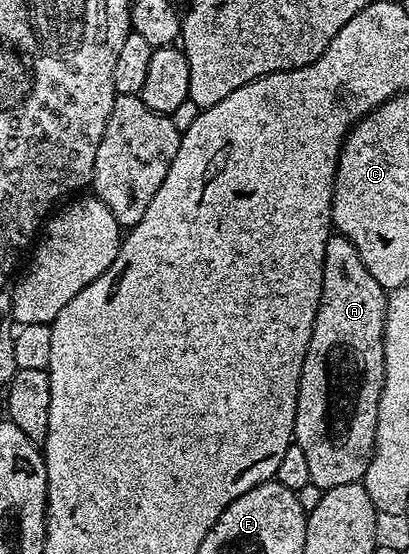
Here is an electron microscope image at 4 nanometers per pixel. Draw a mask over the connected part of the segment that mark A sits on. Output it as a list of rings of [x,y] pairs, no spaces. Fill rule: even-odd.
[[[339,233],[329,235],[322,265],[322,297],[302,365],[294,417],[294,441],[306,457],[310,483],[318,485],[323,492],[338,485],[361,482],[366,469],[372,464],[378,401],[384,384],[384,322],[388,297],[389,292],[374,281],[370,269],[366,269],[362,257],[358,257],[358,249],[350,245],[348,238]]]

